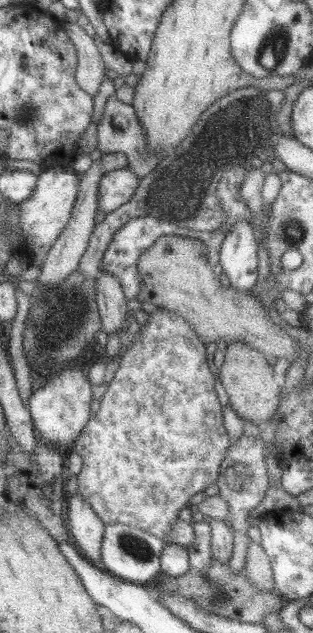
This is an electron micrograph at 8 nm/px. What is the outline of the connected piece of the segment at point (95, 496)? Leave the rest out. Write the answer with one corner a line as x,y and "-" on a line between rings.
156,309
148,315
147,322
133,335
133,342
121,350
119,365
114,371
114,376
106,391
99,401
99,408
96,414
90,416
86,425
82,428
80,435
72,445
72,450
82,458
82,468
77,477
77,492
90,504
94,514
104,524
120,523
127,526
137,527
139,530
159,537
166,545
176,544
169,539
169,527
174,521
178,521
178,511
188,504
188,498
205,487
215,483
218,475
218,468
226,450
230,445
230,437
223,426
222,408
214,392
214,379
210,373
210,367
206,362
203,341
195,334
195,331
186,323
186,319
176,316
176,313
165,309

